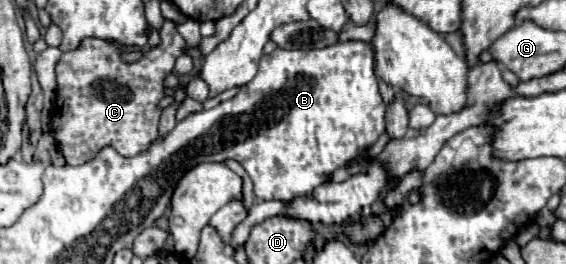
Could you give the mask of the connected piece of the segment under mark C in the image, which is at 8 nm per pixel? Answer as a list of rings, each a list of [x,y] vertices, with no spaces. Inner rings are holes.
[[[163,20],[159,30],[161,42],[147,50],[141,60],[137,62],[123,62],[119,48],[101,38],[85,38],[79,48],[69,50],[57,62],[57,98],[55,98],[55,112],[51,114],[51,130],[57,140],[57,150],[65,156],[65,162],[71,166],[79,166],[91,160],[101,148],[111,146],[121,156],[137,156],[145,152],[157,140],[157,126],[161,108],[159,102],[165,98],[165,76],[173,72],[175,60],[185,52],[185,40],[179,34],[177,26],[171,20]]]

